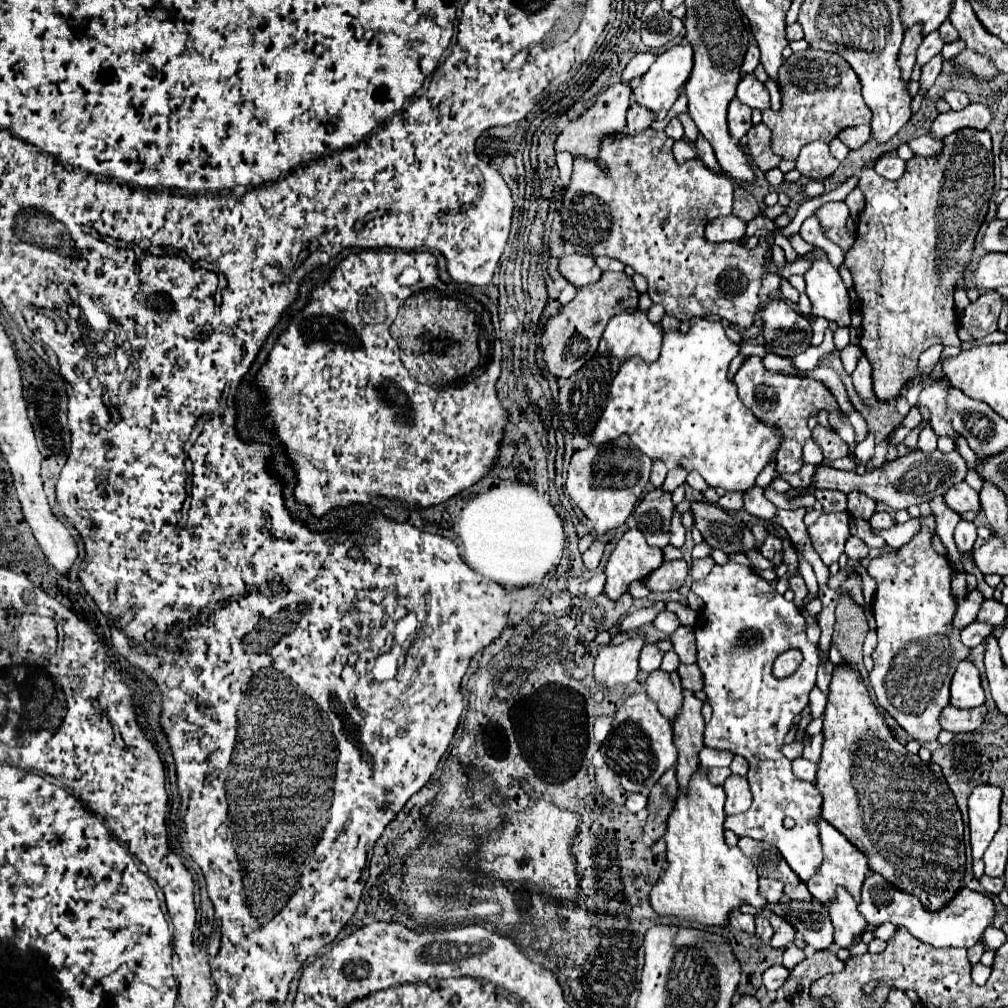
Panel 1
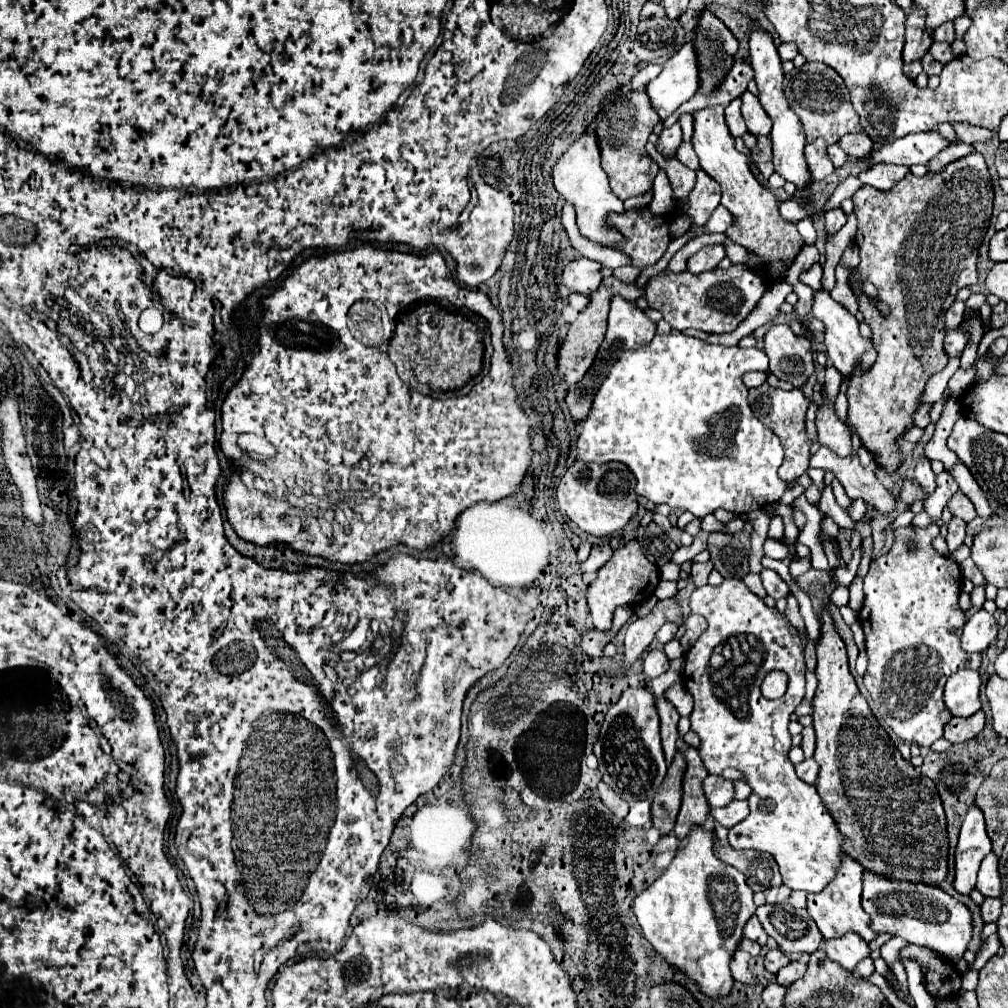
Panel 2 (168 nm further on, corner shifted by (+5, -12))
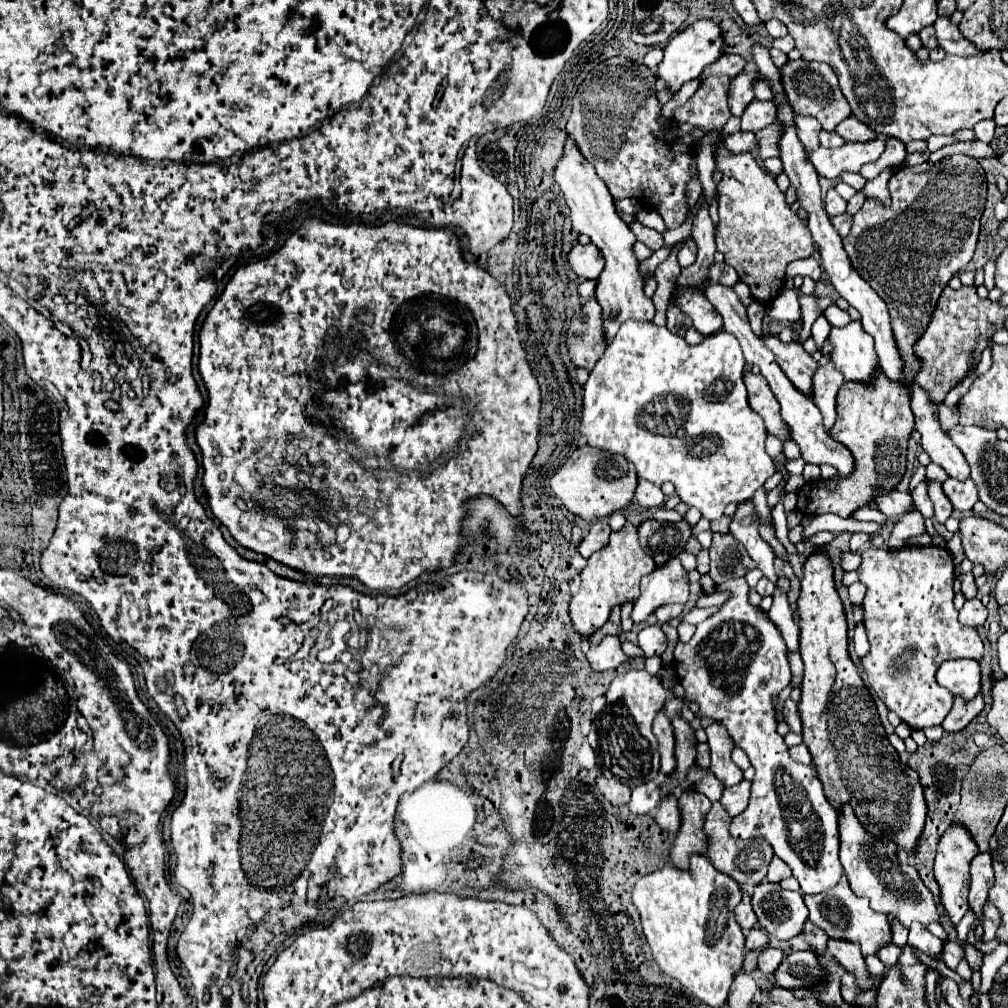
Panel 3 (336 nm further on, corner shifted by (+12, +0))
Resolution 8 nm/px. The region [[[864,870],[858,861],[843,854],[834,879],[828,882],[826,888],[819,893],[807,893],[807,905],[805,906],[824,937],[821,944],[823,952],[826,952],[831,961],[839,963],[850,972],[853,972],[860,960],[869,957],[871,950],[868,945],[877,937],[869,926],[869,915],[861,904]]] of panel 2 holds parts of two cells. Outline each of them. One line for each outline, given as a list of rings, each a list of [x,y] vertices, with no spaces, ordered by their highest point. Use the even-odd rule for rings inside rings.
[[[843,854],[834,879],[826,884],[826,888],[819,893],[807,893],[805,909],[822,932],[824,940],[841,937],[842,934],[847,932],[858,933],[858,936],[862,937],[862,940],[868,944],[877,937],[877,934],[869,926],[869,915],[864,911],[861,904],[864,870],[864,867],[858,861],[854,861],[848,855]]]
[[[847,932],[841,937],[823,940],[821,949],[831,961],[839,963],[844,969],[853,972],[860,960],[869,957],[871,950],[858,933]]]

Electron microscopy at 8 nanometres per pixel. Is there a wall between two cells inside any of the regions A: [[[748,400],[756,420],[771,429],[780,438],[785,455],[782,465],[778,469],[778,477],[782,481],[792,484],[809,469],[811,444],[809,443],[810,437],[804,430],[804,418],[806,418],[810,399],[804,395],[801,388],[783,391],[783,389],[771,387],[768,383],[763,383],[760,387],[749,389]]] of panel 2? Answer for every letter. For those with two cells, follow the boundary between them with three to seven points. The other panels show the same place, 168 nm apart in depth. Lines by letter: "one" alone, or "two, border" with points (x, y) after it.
A: one

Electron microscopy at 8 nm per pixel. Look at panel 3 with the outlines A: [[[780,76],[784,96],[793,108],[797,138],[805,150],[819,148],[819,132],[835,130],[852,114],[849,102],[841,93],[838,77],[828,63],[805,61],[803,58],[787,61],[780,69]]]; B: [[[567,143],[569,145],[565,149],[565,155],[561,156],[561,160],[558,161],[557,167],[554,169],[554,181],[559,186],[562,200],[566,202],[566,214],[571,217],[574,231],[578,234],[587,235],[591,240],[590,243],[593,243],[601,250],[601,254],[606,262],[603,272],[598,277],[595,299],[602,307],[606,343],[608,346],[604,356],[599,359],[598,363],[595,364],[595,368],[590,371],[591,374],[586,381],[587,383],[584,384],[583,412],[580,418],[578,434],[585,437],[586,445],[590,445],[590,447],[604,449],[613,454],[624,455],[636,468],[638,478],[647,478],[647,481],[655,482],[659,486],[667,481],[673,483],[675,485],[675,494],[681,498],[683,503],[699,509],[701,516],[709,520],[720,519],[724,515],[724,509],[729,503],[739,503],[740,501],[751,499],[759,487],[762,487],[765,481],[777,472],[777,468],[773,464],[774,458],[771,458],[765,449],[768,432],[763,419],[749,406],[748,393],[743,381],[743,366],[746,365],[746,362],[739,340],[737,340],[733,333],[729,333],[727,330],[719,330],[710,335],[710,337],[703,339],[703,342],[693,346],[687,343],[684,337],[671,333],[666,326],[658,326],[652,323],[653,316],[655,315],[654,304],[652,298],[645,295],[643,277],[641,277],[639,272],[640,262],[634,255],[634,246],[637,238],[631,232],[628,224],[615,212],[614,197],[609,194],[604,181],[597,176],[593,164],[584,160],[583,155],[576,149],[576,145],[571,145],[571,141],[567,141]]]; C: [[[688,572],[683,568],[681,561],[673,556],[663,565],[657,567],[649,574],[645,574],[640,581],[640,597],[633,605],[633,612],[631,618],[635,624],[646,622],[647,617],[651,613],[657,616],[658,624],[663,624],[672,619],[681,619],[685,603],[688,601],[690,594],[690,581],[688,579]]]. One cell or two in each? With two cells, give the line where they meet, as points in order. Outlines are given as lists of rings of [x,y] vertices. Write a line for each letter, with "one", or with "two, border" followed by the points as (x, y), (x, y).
A: two, border (794, 114), (812, 116), (822, 129)
B: two, border (651, 321), (627, 320), (618, 329), (609, 341), (609, 344)
C: two, border (683, 604), (681, 602), (666, 602), (653, 611)

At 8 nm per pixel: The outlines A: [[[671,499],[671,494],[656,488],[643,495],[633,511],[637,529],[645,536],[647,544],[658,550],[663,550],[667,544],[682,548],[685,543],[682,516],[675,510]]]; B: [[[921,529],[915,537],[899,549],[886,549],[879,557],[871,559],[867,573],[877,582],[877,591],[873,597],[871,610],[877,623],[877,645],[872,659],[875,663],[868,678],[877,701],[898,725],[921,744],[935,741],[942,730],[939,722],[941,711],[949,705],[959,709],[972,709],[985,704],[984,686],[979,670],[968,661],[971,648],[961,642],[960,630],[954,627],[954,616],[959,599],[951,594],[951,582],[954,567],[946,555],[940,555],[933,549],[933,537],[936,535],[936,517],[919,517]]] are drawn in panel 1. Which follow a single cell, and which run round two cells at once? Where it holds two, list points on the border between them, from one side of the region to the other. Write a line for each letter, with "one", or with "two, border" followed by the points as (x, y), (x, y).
A: two, border (674, 509), (669, 525), (670, 543)
B: two, border (965, 660), (961, 660), (954, 668), (949, 683), (950, 704)

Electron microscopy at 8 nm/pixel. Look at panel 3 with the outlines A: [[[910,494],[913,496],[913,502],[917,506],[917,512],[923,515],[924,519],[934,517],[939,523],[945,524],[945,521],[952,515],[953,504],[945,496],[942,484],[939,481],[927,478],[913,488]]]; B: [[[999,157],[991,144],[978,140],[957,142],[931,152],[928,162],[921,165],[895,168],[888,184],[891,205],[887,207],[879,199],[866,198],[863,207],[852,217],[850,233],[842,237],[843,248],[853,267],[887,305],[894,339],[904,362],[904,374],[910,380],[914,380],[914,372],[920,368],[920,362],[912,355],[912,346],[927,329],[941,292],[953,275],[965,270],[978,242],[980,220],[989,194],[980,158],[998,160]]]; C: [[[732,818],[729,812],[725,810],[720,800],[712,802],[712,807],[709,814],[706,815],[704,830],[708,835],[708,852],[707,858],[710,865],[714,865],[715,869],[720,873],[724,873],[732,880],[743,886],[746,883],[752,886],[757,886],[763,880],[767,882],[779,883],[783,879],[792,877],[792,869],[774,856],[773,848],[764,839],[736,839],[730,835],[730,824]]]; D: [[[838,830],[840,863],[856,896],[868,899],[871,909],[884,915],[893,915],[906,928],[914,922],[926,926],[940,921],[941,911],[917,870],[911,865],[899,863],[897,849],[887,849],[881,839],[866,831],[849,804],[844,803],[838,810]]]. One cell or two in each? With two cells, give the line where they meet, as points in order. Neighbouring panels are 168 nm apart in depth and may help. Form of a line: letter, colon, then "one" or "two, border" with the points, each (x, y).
A: two, border (926, 480), (927, 496), (933, 505), (934, 516)
B: two, border (979, 160), (968, 154), (954, 153), (945, 156), (937, 162), (928, 162)
C: two, border (774, 856), (768, 865), (764, 876), (765, 879)
D: one

